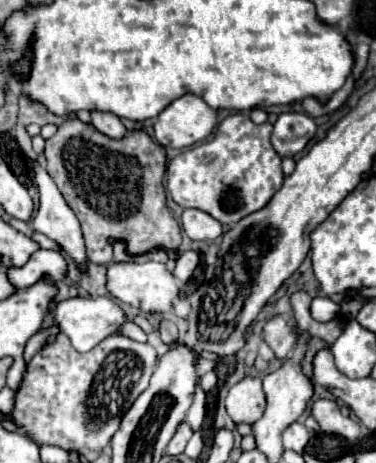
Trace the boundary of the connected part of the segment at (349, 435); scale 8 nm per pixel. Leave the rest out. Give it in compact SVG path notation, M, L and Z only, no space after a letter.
M316 400L312 406L312 416L326 434L342 436L348 442L356 442L360 438L360 424L350 416L344 416L334 400Z

